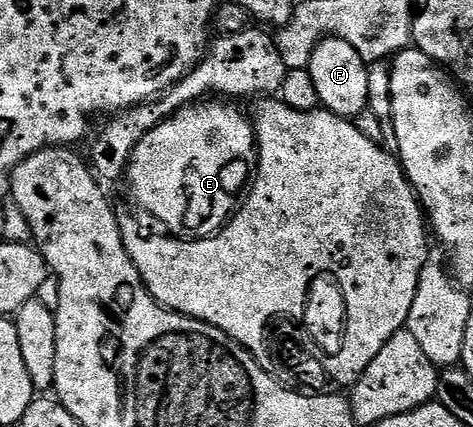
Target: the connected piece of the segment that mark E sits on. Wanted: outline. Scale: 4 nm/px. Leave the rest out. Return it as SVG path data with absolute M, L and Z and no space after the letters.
M222 102L226 104L194 104L191 108L185 106L179 107L174 115L157 124L152 131L141 140L136 146L136 150L130 156L128 165L128 181L130 180L130 192L134 195L134 200L150 216L166 224L175 237L183 239L205 239L219 232L226 224L227 220L234 215L240 204L240 197L247 191L252 177L256 172L258 163L258 142L254 138L254 126L249 115L246 116L238 108L233 108L233 103Z

